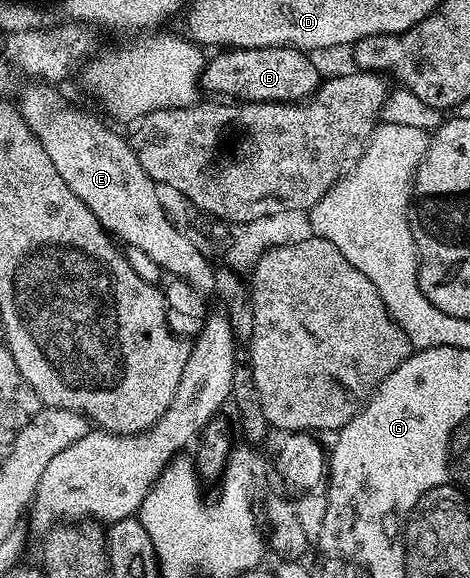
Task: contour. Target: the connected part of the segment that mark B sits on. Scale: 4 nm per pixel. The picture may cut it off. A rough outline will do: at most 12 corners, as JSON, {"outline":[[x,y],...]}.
{"outline":[[296,47],[220,49],[200,86],[249,103],[311,99],[322,74]]}

